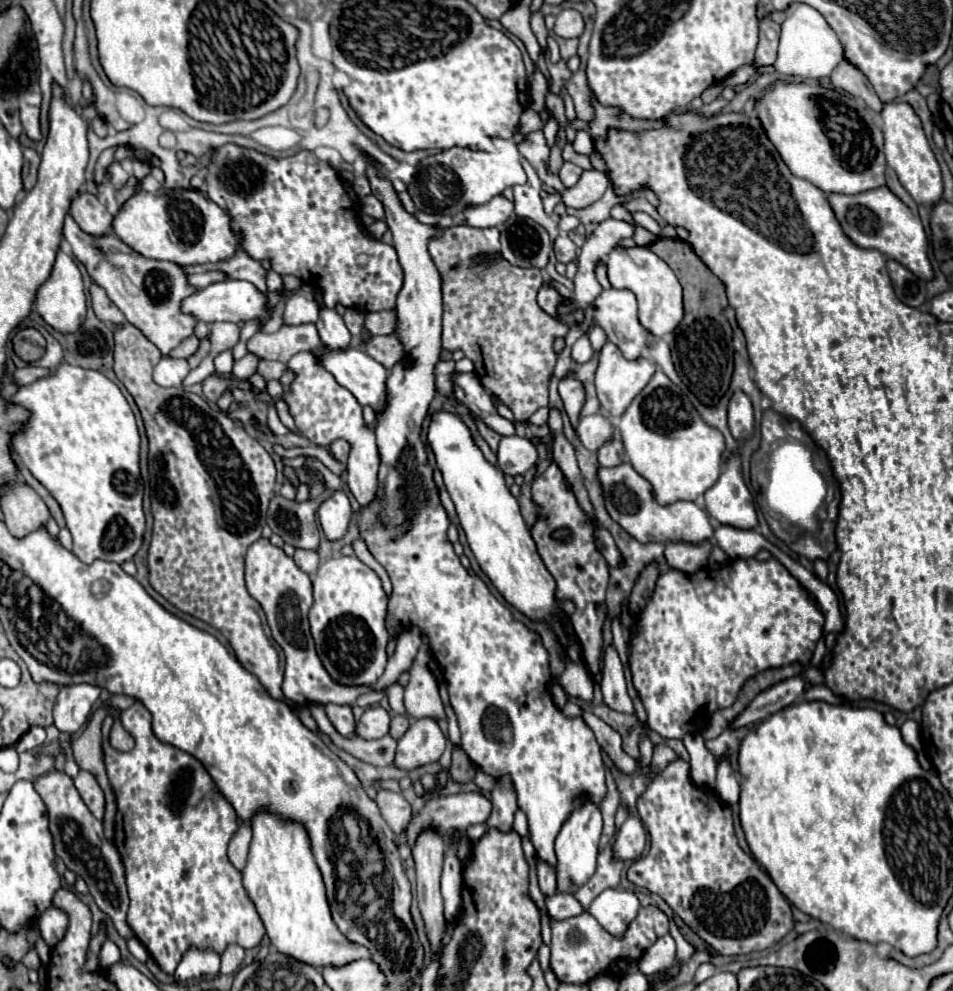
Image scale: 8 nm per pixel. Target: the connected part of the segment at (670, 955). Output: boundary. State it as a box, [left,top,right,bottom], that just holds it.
[639,933,675,975]

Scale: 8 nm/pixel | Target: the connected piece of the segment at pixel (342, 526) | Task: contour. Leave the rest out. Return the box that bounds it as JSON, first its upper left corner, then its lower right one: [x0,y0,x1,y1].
[317,489,351,539]

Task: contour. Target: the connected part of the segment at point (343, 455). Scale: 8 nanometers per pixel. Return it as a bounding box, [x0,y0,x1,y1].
[329,439,349,463]

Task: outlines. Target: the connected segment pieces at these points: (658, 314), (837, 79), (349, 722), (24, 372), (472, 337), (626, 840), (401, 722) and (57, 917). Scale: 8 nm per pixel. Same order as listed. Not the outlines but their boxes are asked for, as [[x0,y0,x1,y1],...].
[[607,247,683,337],[831,59,883,113],[325,705,355,737],[13,365,49,385],[429,226,569,421],[615,815,647,859],[389,715,409,739],[37,905,69,947]]

